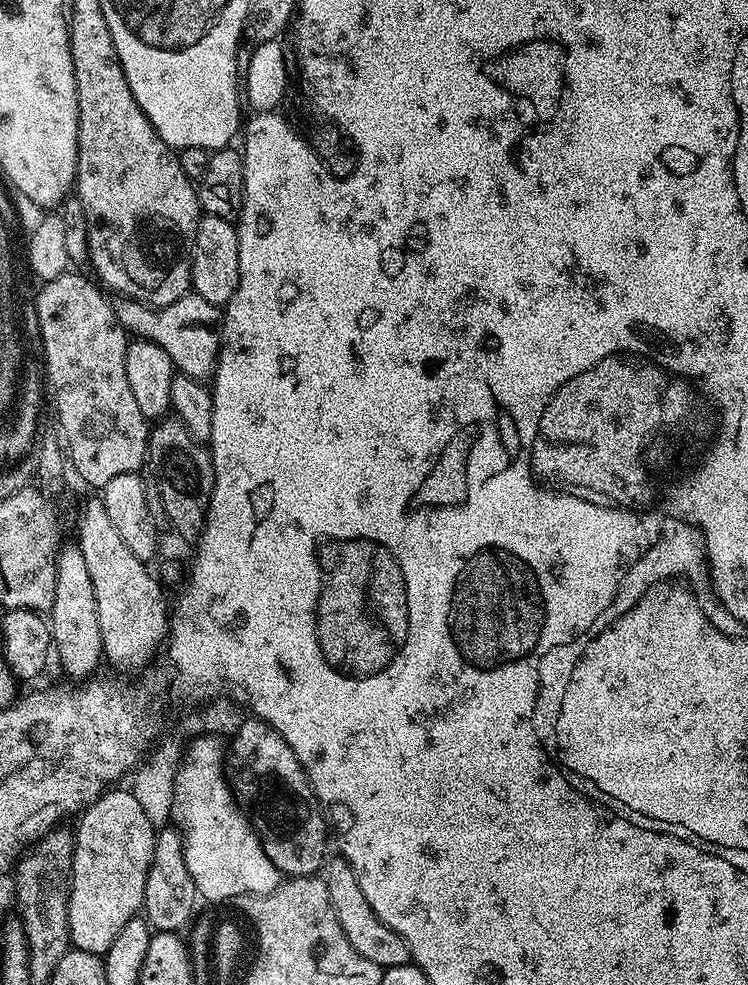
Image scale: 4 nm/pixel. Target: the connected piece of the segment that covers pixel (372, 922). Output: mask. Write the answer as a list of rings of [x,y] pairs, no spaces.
[[[336,854],[323,865],[322,875],[326,882],[326,890],[330,890],[330,906],[334,906],[334,914],[346,934],[350,938],[350,946],[362,954],[362,958],[370,958],[370,962],[378,962],[380,968],[393,968],[409,963],[408,947],[397,932],[390,930],[390,926],[383,924],[370,910],[370,902],[362,894],[358,886],[358,878],[354,878],[354,870],[344,861],[344,857]]]

